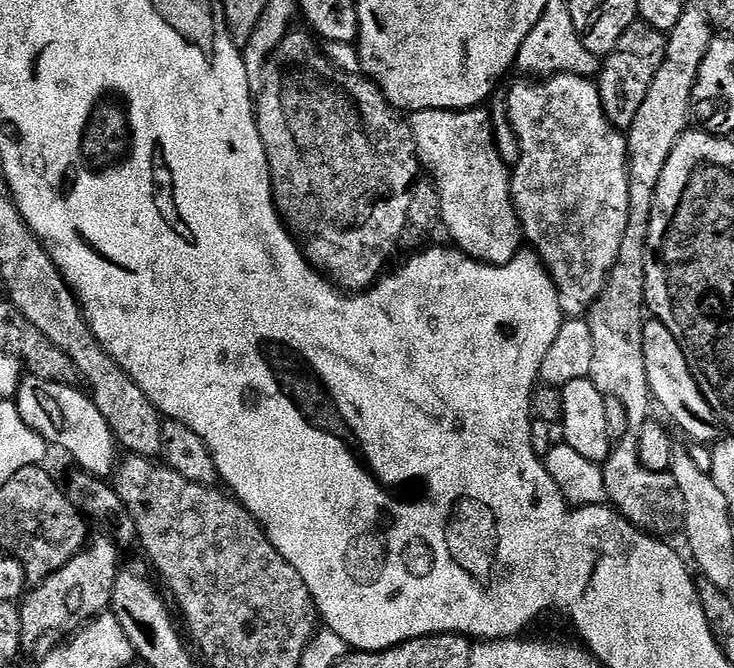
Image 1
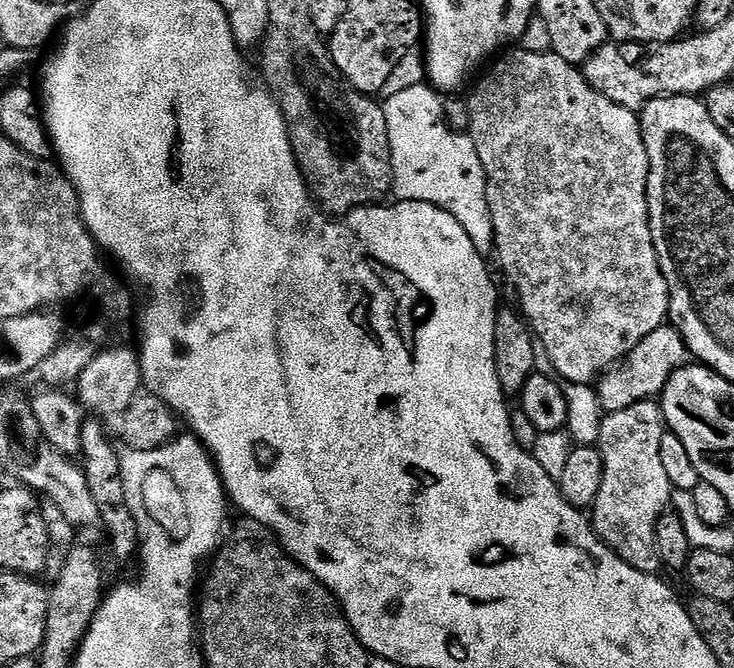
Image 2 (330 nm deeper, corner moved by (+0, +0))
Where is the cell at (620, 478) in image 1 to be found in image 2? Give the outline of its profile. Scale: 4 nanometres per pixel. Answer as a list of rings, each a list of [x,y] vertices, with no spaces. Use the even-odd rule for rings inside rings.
[[[655,399],[643,400],[634,406],[626,406],[626,410],[607,413],[601,422],[601,434],[598,449],[604,469],[602,484],[598,489],[596,500],[590,507],[592,528],[615,552],[634,570],[651,572],[661,571],[662,565],[659,550],[656,548],[656,527],[660,516],[669,511],[672,503],[673,486],[666,474],[666,466],[658,453],[662,450],[662,434],[666,430],[664,412]]]

